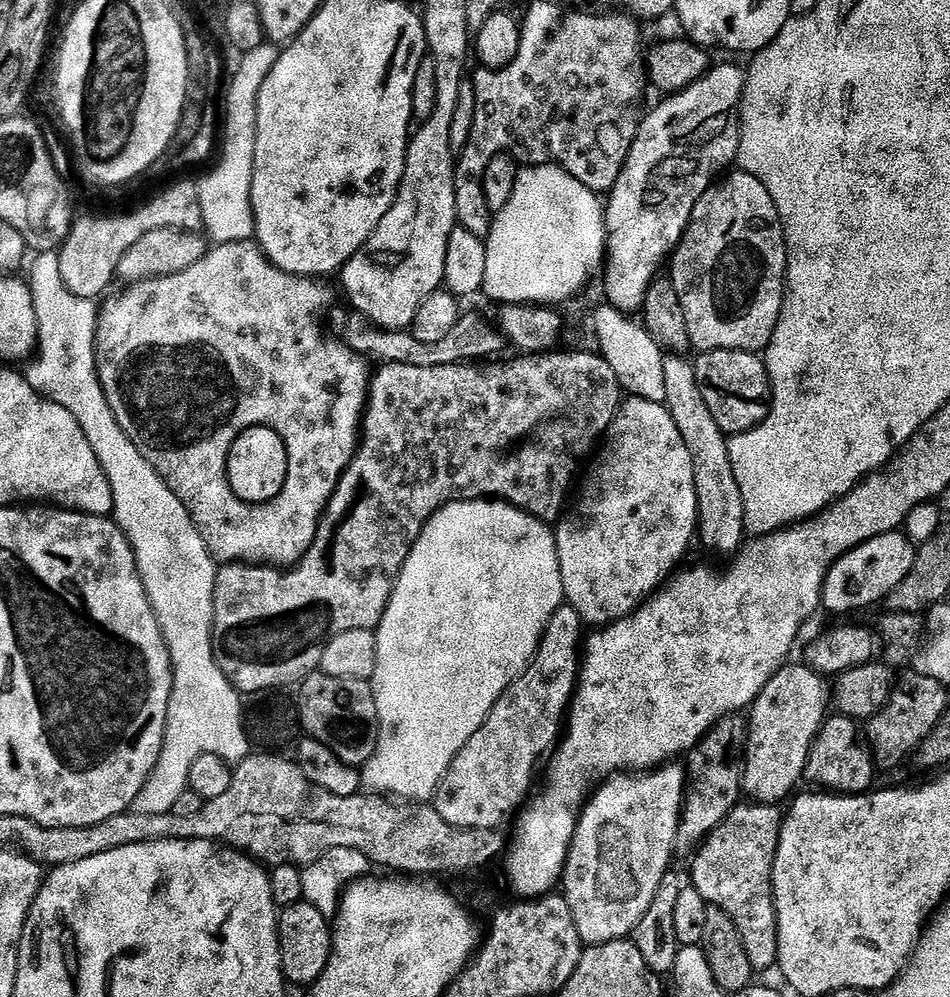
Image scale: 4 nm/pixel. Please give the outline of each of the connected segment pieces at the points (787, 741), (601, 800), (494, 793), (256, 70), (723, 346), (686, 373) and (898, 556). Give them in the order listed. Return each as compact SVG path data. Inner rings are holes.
M803 663L791 664L777 670L750 709L743 795L758 804L780 806L797 791L796 783L804 780L812 743L830 715L829 681Z
M669 762L655 770L649 770L639 774L613 774L603 781L600 789L597 787L591 793L590 799L585 803L576 822L576 833L572 844L568 848L568 859L564 862L564 875L562 877L562 895L564 901L570 906L570 914L574 914L574 926L578 926L580 943L584 946L593 944L605 944L615 940L627 940L632 931L642 922L642 914L646 914L650 902L654 902L654 894L658 894L658 882L667 874L668 869L673 867L672 851L677 851L676 835L680 825L680 812L684 809L684 789L686 787L686 772L676 762Z
M561 606L544 627L544 637L527 670L500 695L498 702L494 702L486 722L474 730L474 738L458 750L434 797L438 814L442 814L450 826L500 830L525 807L540 756L547 757L561 739L580 679L584 631L586 625L578 610Z
M270 42L259 44L241 55L242 59L225 89L222 102L220 162L203 179L199 179L199 201L203 231L216 244L252 240L255 235L252 208L253 166L257 141L257 96L279 56L279 49Z
M732 170L717 179L706 190L706 194L698 198L698 206L694 206L694 214L680 239L680 245L670 257L671 264L670 279L674 290L678 290L682 314L686 314L686 330L690 334L692 348L697 353L742 350L760 354L767 349L784 305L788 243L778 218L778 210L774 206L774 198L770 198L770 190L766 190L758 178Z
M680 354L665 355L662 362L666 382L666 398L663 405L668 409L670 418L674 418L674 426L678 426L682 442L686 442L686 450L690 450L694 486L698 494L696 522L699 543L701 540L710 551L732 558L739 553L746 540L746 506L742 506L742 490L738 490L734 466L730 466L729 437L718 426L718 422L714 422L710 406L706 406L702 390L698 390L695 363L691 359L684 359L688 358Z
M900 530L858 545L837 560L824 579L823 607L832 612L848 612L851 608L868 608L879 600L881 603L910 574L913 555L912 541Z

